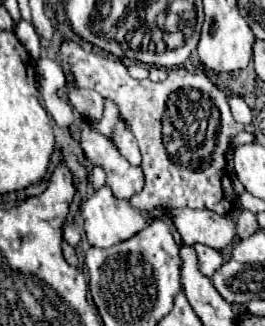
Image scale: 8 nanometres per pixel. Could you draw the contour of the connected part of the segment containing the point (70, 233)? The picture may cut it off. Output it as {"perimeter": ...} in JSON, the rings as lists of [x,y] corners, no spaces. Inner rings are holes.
{"perimeter":[[[72,222],[64,226],[64,240],[68,240],[72,246],[78,246],[78,242],[82,240],[82,226]]]}

